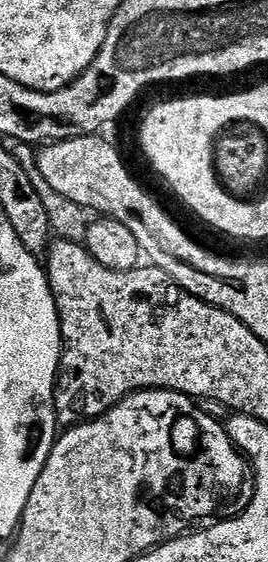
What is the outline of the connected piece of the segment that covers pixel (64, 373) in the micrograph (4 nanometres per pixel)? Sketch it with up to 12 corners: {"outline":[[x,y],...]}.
{"outline":[[55,240],[70,428],[139,390],[199,400],[242,321],[159,266]]}

